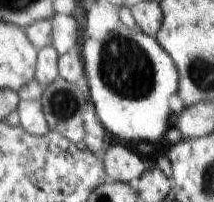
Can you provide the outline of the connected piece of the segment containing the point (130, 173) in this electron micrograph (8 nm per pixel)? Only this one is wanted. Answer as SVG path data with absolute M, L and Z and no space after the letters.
M121 144L107 146L102 160L112 181L130 183L146 173L142 159Z

